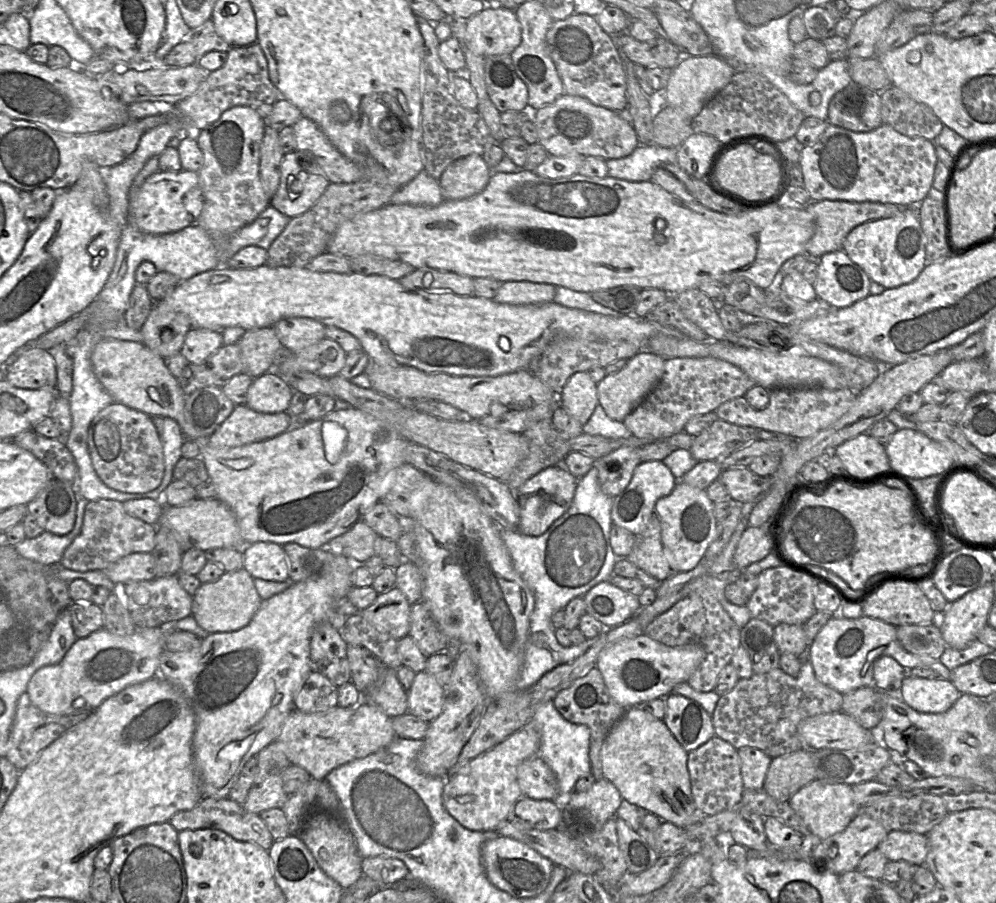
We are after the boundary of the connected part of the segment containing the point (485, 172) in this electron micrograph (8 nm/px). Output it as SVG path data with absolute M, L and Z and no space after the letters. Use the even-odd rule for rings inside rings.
M472 154L452 162L442 173L439 184L444 200L463 200L482 192L492 170L480 155Z

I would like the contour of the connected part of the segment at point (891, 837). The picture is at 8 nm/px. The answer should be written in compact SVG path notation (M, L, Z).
M893 831L877 846L889 861L904 860L924 865L928 854L927 836L914 832Z

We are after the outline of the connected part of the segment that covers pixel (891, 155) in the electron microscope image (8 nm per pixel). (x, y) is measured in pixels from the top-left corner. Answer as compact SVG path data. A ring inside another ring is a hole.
M882 123L868 132L854 132L828 124L816 143L804 146L798 165L804 177L804 188L812 201L842 200L848 202L881 202L898 206L917 206L930 195L938 159L933 141L908 137Z

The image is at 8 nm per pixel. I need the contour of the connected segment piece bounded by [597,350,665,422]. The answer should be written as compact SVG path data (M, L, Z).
M640 350L627 361L625 367L606 375L597 384L598 403L613 420L623 422L625 417L655 388L664 373L665 360L646 350Z

